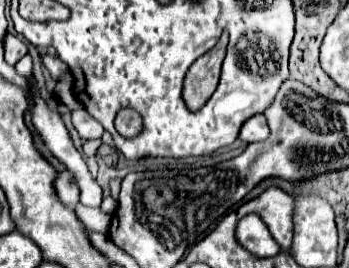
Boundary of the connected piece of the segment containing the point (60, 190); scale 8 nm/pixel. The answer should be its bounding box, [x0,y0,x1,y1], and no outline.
[55,171,79,207]

